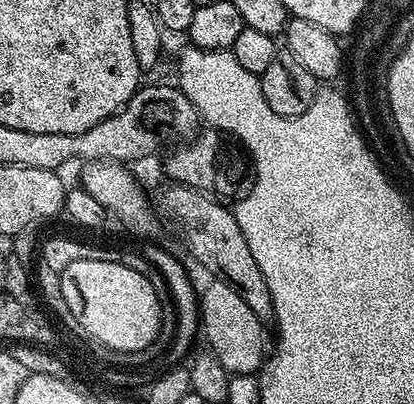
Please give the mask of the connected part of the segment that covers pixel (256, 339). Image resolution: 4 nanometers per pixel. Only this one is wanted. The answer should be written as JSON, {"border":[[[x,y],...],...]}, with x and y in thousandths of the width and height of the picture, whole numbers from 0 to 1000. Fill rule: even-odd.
{"border":[[[519,688],[500,715],[488,718],[478,735],[478,770],[486,775],[486,822],[500,829],[498,859],[512,881],[522,881],[534,896],[534,906],[543,906],[543,916],[553,926],[601,928],[616,926],[633,913],[640,899],[640,861],[635,871],[635,812],[638,795],[621,787],[621,777],[611,777],[611,767],[601,767],[601,757],[592,757],[592,748],[582,748],[582,738],[572,728],[572,718],[563,718],[551,703],[536,693]]]}

